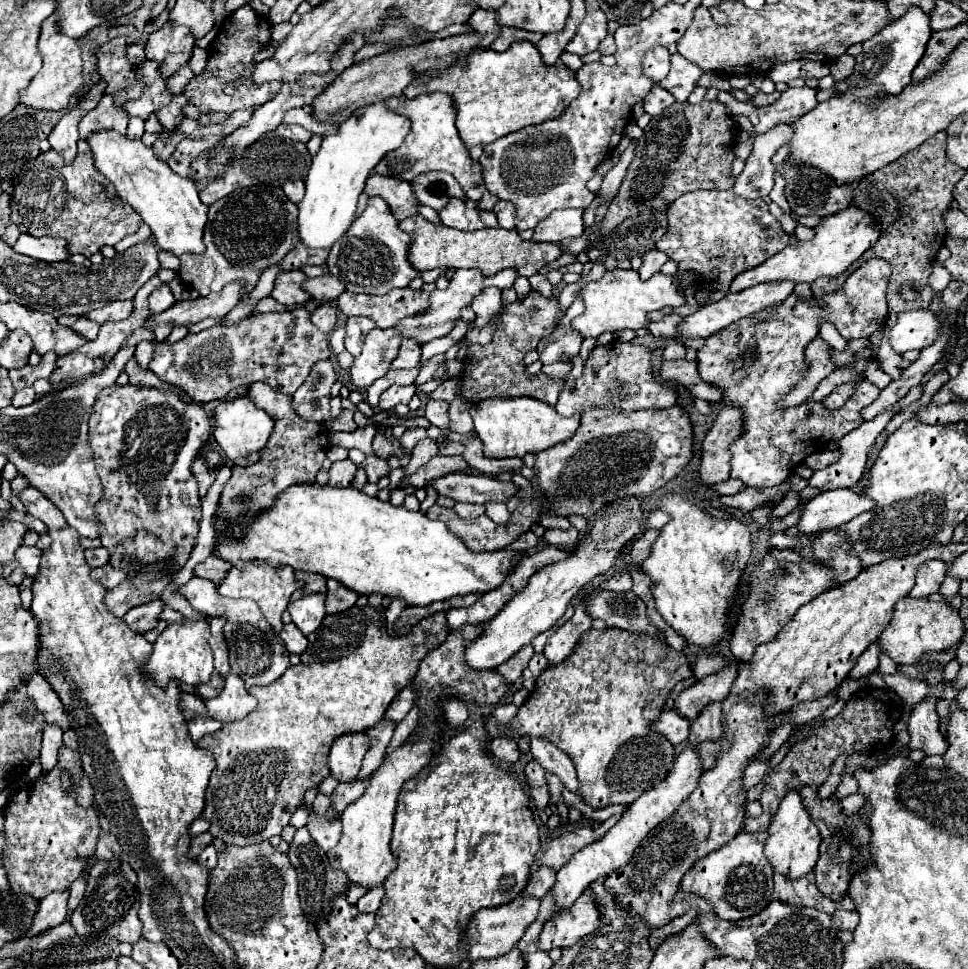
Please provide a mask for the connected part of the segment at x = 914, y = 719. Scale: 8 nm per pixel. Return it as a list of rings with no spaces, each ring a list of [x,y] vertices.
[[[925,697],[919,701],[913,711],[907,725],[907,731],[911,735],[909,747],[921,749],[927,755],[943,755],[949,747],[949,743],[939,733],[939,717],[937,717],[937,703],[939,697]]]

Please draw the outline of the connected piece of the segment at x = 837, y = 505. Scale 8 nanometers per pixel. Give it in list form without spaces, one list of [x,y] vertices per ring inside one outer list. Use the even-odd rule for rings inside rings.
[[[851,489],[825,491],[805,503],[797,521],[797,529],[803,535],[813,535],[823,529],[839,527],[873,507],[875,503],[871,503],[869,497],[859,495]]]

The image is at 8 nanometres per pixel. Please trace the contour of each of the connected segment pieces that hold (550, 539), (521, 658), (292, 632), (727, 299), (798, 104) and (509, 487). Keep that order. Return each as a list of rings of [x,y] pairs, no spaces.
[[[549,529],[543,537],[549,545],[555,545],[555,547],[575,547],[579,543],[579,531],[577,529],[569,529],[569,531]]]
[[[527,645],[523,649],[519,649],[511,661],[505,661],[503,665],[497,667],[497,673],[503,677],[505,683],[515,683],[521,677],[523,669],[527,667],[527,663],[533,657],[533,653],[535,653],[533,645]]]
[[[293,623],[283,625],[279,637],[283,639],[283,645],[285,645],[285,649],[287,649],[289,653],[297,653],[297,655],[299,655],[299,653],[303,653],[305,647],[307,647],[307,639],[305,639],[305,635],[303,635]]]
[[[787,281],[787,283],[761,283],[751,289],[743,289],[741,293],[729,293],[719,303],[703,305],[697,313],[683,317],[683,321],[677,327],[677,333],[681,339],[707,339],[707,337],[719,333],[721,329],[737,323],[743,317],[751,317],[759,311],[765,311],[767,307],[783,303],[793,293],[793,287],[795,287],[795,283],[791,283],[791,281]]]
[[[807,85],[803,87],[789,87],[787,91],[781,93],[781,97],[765,107],[753,107],[749,103],[741,103],[737,99],[733,99],[727,91],[719,93],[719,101],[725,103],[733,115],[743,115],[747,117],[753,127],[755,127],[755,135],[751,139],[747,139],[745,143],[739,143],[735,149],[735,157],[739,159],[747,159],[747,155],[751,153],[751,147],[755,143],[755,137],[761,135],[763,131],[769,131],[771,127],[779,125],[779,123],[793,123],[797,121],[801,115],[805,115],[807,111],[811,111],[817,105],[817,89],[811,89]]]
[[[447,473],[443,477],[435,477],[429,481],[429,485],[445,497],[451,497],[455,501],[467,501],[467,503],[489,503],[499,501],[505,503],[511,495],[517,493],[517,487],[511,481],[497,481],[487,475],[473,475],[473,473]]]

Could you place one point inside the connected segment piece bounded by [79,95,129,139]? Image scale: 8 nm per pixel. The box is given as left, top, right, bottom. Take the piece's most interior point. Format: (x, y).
(107, 115)

